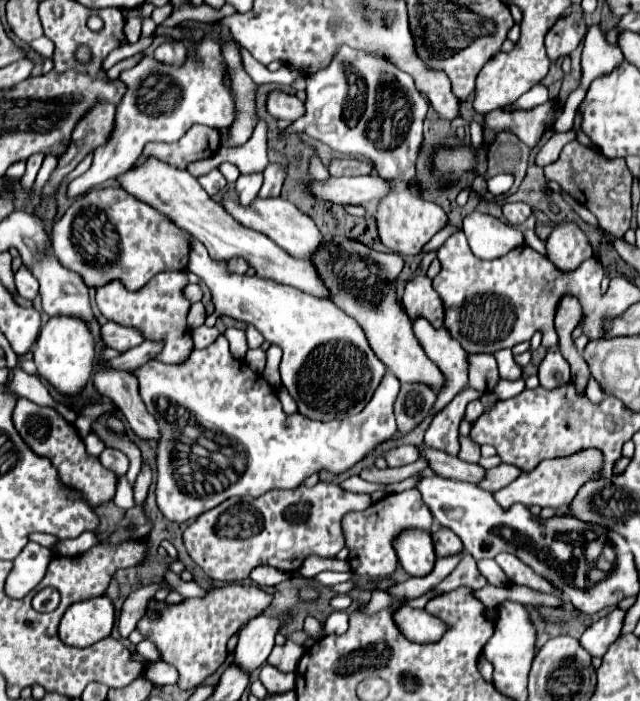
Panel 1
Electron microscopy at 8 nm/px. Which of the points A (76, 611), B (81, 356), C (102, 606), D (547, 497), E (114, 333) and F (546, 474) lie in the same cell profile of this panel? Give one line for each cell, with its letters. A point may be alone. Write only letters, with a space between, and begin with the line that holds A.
A C
B
D F
E

